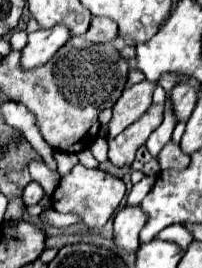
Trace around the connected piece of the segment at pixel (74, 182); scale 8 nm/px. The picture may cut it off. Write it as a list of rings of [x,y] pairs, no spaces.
[[[76,165],[66,177],[62,177],[60,185],[56,187],[56,199],[52,193],[52,207],[56,203],[56,211],[72,213],[80,217],[78,223],[82,223],[86,229],[100,229],[106,225],[110,215],[118,209],[124,193],[126,193],[126,185],[122,179],[112,177],[100,169],[88,169],[84,165]]]

